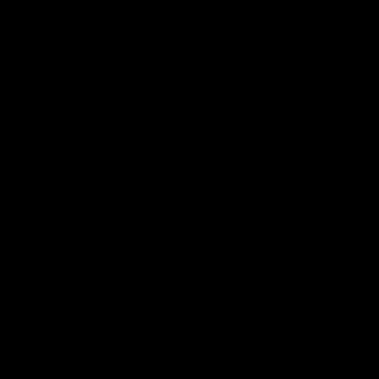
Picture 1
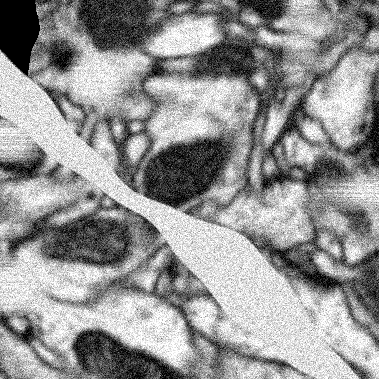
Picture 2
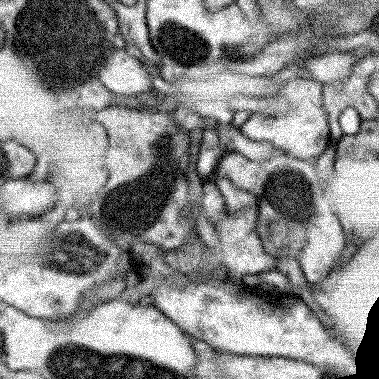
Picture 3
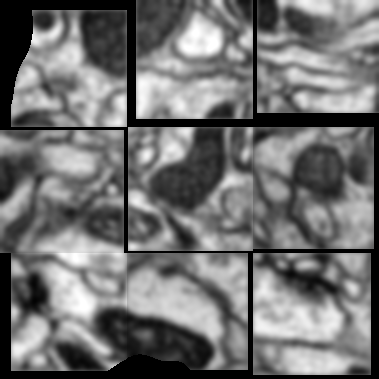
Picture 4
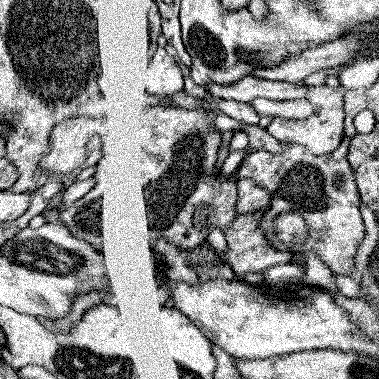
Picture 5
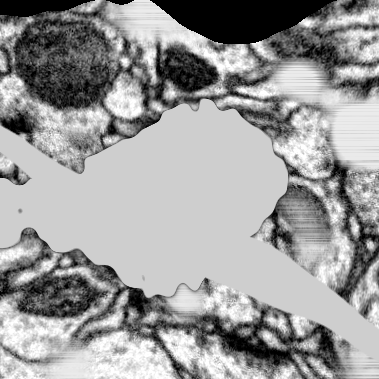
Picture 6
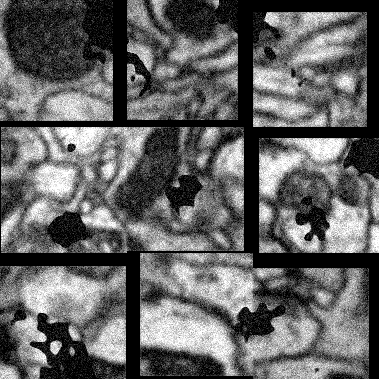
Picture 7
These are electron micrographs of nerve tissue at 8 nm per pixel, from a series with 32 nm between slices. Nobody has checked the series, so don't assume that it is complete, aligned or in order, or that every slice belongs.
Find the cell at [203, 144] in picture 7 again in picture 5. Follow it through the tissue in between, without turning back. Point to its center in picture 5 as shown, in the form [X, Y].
[239, 142]

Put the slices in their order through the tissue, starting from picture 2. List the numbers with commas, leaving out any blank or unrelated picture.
2, 6, 3, 5, 4, 7

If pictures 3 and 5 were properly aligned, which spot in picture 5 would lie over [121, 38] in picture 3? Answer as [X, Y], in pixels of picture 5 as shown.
[161, 35]

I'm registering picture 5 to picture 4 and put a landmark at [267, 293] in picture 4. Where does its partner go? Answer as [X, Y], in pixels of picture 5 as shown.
[247, 310]

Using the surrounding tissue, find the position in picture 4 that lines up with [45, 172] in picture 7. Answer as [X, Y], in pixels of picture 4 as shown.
[64, 149]

